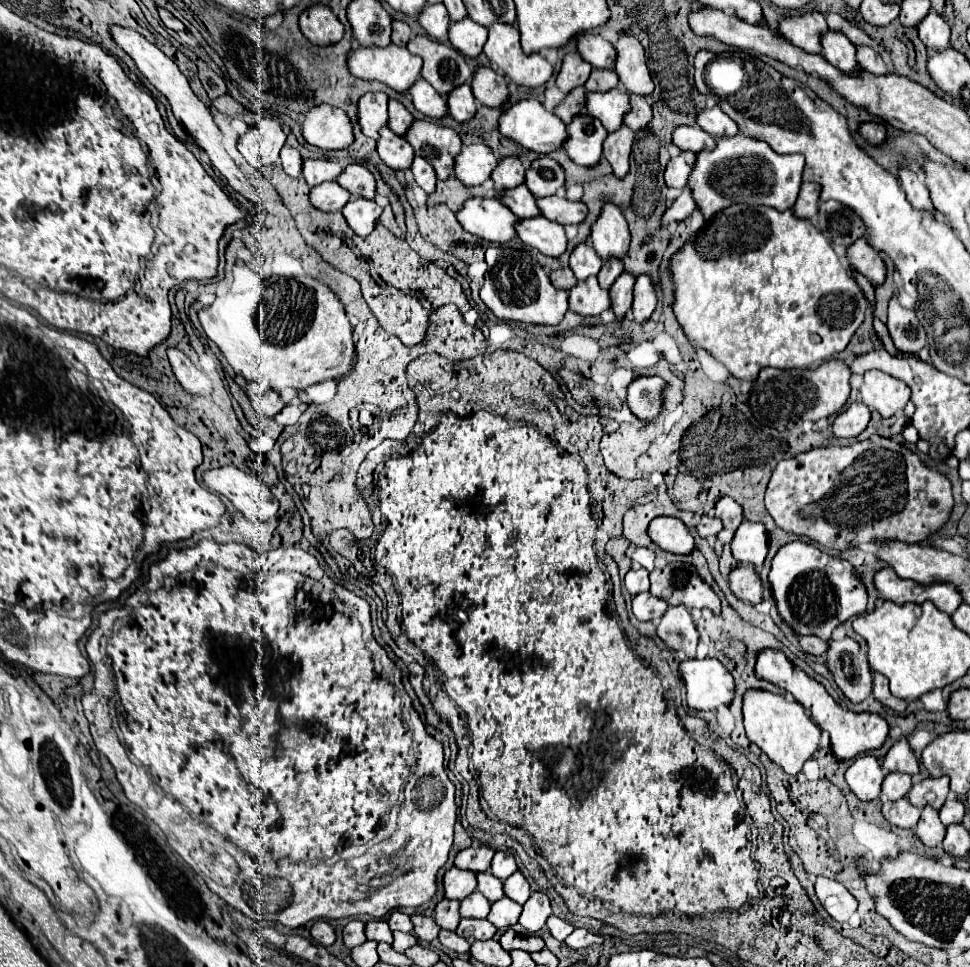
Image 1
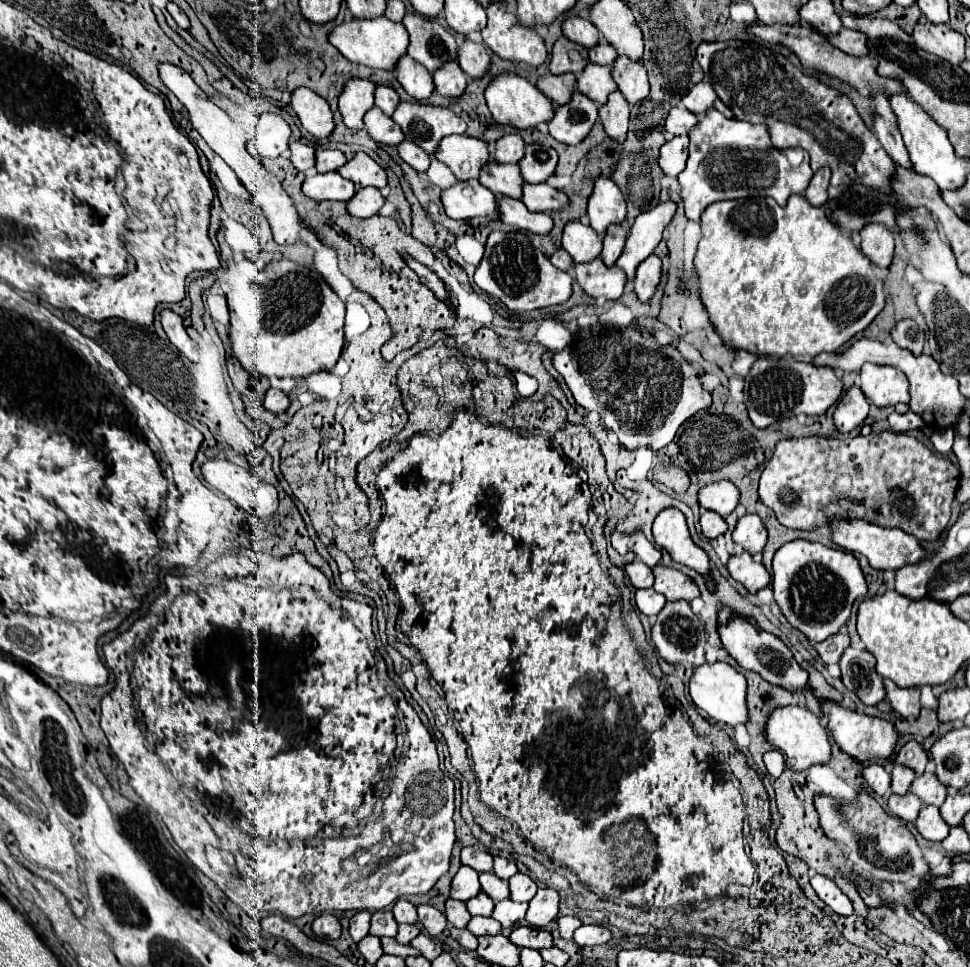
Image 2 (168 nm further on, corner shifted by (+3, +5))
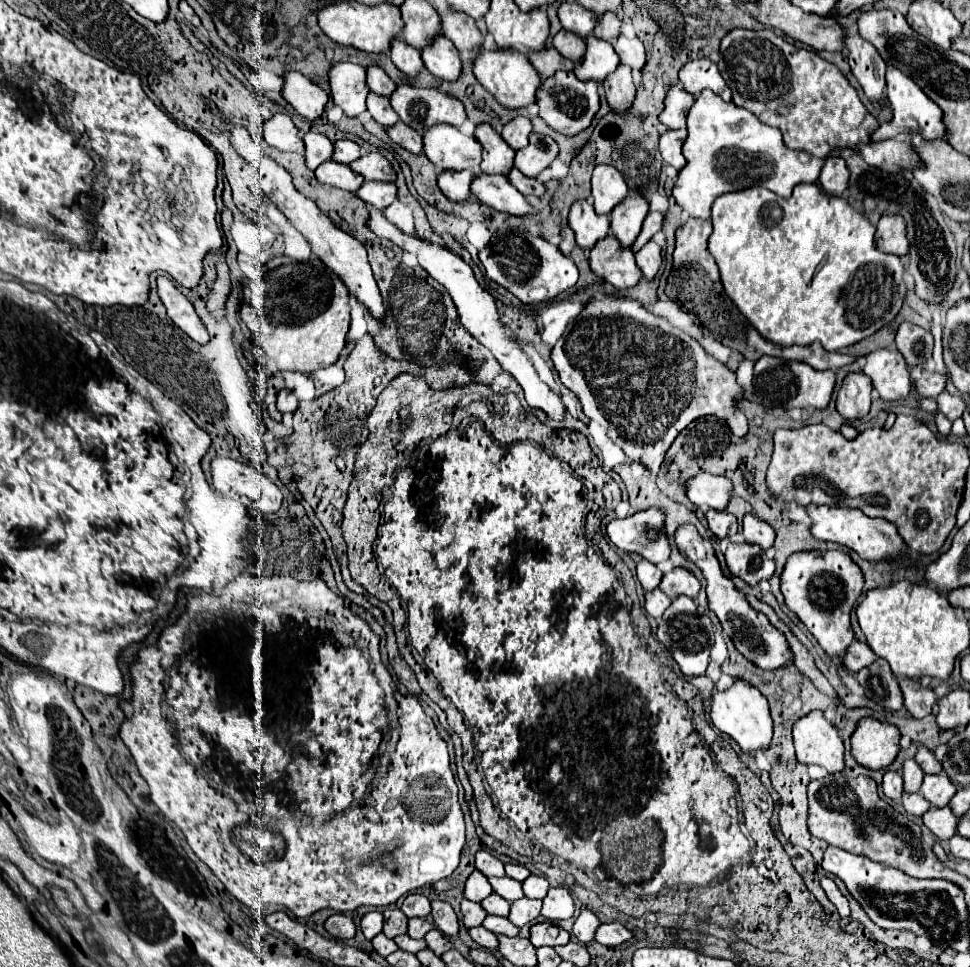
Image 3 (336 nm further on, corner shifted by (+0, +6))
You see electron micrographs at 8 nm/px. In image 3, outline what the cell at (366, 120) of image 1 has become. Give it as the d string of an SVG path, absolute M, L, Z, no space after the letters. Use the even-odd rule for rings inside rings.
M337 62L329 70L329 86L333 102L347 114L359 116L365 112L365 98L369 86L365 82L365 68L353 62Z

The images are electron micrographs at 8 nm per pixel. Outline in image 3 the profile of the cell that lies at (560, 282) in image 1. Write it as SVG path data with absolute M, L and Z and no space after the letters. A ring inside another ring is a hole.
M563 226L563 230L561 230L561 244L559 244L559 248L561 248L561 252L563 252L565 256L569 256L569 254L571 254L571 250L575 248L573 230L571 230L569 226Z

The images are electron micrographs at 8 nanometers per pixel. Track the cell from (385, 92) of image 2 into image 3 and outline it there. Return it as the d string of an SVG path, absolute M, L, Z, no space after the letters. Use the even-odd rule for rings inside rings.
M367 66L367 86L371 92L381 96L391 96L395 90L395 82L385 74L381 66Z

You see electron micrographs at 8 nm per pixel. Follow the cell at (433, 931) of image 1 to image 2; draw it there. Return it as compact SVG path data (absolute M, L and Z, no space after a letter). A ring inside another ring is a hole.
M418 905L418 921L426 929L428 935L436 937L446 929L446 917L442 911L434 909L432 905Z

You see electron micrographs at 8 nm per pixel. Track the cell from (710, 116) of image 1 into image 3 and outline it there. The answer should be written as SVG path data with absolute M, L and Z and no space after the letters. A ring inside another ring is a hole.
M697 58L687 62L679 70L679 80L689 94L699 94L701 90L709 88L715 94L719 94L723 100L727 102L731 100L731 90L723 80L723 76L719 74L717 64L711 58Z

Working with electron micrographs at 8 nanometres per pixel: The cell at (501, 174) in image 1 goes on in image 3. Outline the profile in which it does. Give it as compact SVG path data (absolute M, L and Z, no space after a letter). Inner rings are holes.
M515 116L511 122L507 122L503 126L503 140L513 148L513 150L519 150L519 148L525 148L527 146L527 138L531 134L531 120L525 118L525 116Z

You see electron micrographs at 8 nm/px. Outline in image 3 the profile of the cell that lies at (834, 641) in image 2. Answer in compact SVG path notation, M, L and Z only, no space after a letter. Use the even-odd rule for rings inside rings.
M853 642L853 646L849 646L847 652L849 652L849 654L845 656L845 658L847 658L847 660L845 660L845 662L847 662L845 668L851 670L853 674L859 672L861 668L865 668L867 664L873 664L873 662L877 660L875 652L873 652L867 644L861 644L861 642Z

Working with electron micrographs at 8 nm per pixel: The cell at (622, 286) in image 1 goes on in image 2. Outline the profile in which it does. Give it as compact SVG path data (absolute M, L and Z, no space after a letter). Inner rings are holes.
M666 201L656 205L654 209L640 213L632 225L632 231L628 235L626 247L620 255L620 259L616 261L616 267L620 267L626 273L626 285L632 283L634 279L634 271L636 267L654 253L656 245L662 239L662 231L664 227L672 221L676 213L676 203L674 201Z

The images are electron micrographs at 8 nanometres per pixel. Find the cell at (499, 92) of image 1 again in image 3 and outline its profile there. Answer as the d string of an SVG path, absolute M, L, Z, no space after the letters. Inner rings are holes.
M451 10L441 14L443 36L453 40L457 50L477 50L483 44L483 36L475 26L475 20L459 10Z

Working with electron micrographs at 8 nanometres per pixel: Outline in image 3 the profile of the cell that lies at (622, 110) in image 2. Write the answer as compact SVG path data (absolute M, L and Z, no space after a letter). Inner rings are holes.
M619 64L615 74L607 76L607 80L603 82L603 88L605 88L605 96L611 110L621 114L627 108L631 108L631 102L635 98L635 84L633 84L629 66Z

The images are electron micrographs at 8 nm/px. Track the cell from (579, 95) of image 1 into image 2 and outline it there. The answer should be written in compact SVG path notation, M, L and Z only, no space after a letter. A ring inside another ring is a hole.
M572 73L566 75L544 75L538 79L538 89L556 105L564 105L570 101L572 91L576 89L576 77Z

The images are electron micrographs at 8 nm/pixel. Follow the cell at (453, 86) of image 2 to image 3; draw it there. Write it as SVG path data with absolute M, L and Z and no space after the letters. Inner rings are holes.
M445 36L431 38L431 46L427 50L421 50L423 64L427 70L443 80L455 80L461 72L461 60L459 52L453 46L453 42Z

